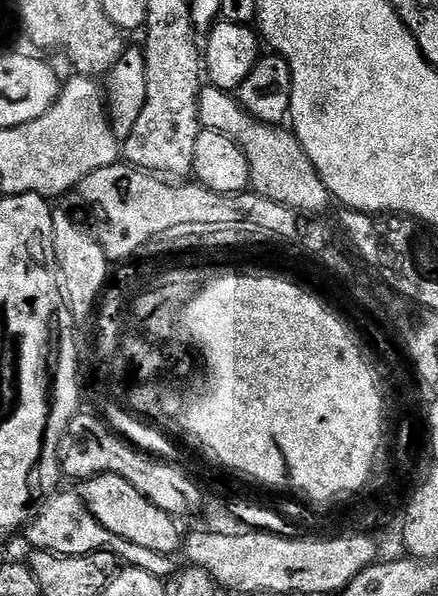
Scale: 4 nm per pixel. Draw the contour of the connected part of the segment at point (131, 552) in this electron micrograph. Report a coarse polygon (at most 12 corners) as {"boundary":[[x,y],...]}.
{"boundary":[[57,491],[27,525],[36,550],[114,554],[168,578],[175,559],[110,534],[83,495]]}

